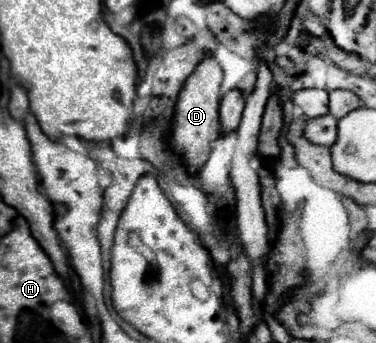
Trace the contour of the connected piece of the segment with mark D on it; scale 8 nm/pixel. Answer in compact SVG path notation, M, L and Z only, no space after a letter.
M206 54L206 58L194 68L192 76L188 76L182 92L178 94L172 148L184 156L188 172L192 172L192 174L196 174L204 166L204 162L208 160L208 154L210 154L208 144L214 138L218 138L222 132L220 118L218 118L220 86L222 86L222 68L210 54Z

